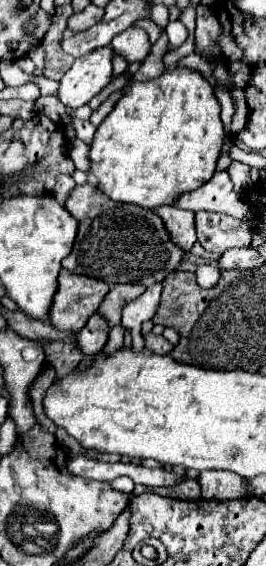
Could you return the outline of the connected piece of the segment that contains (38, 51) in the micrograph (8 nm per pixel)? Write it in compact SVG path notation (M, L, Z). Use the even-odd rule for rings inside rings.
M39 44L37 48L34 48L31 51L29 51L28 57L32 59L34 63L36 63L36 69L33 74L40 75L44 68L44 60L45 60L45 50L42 44Z

